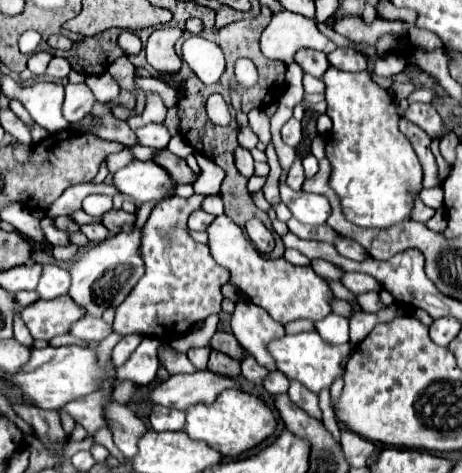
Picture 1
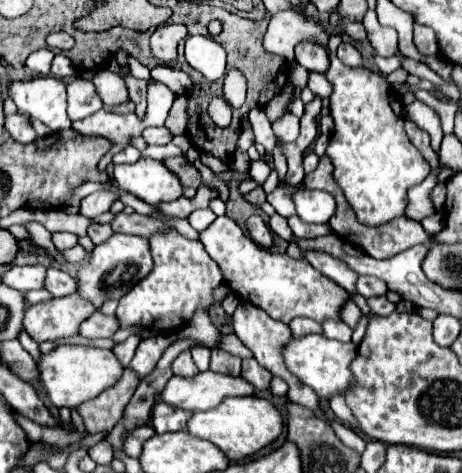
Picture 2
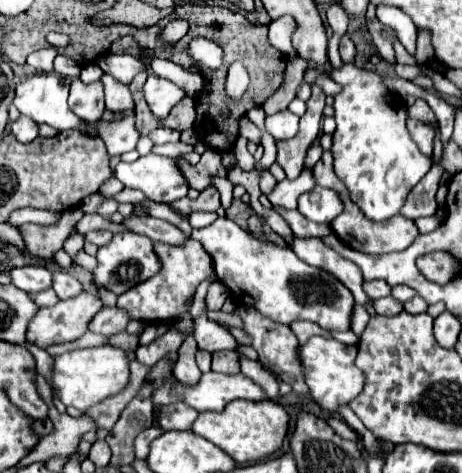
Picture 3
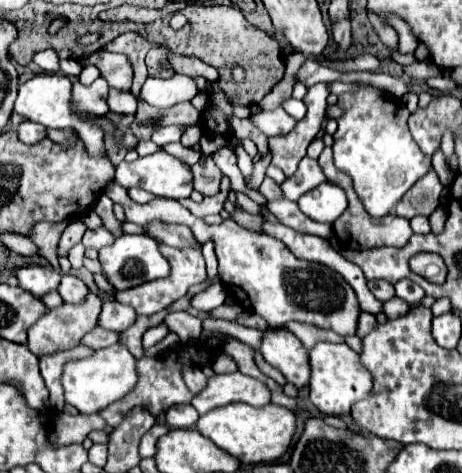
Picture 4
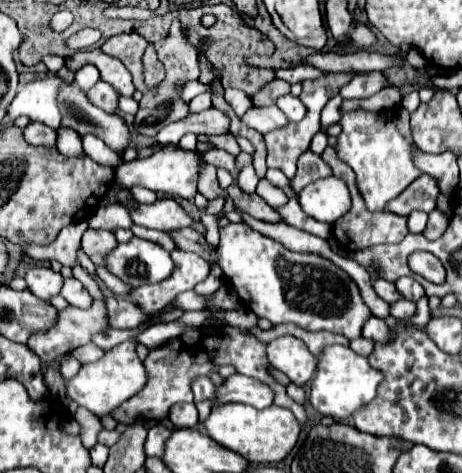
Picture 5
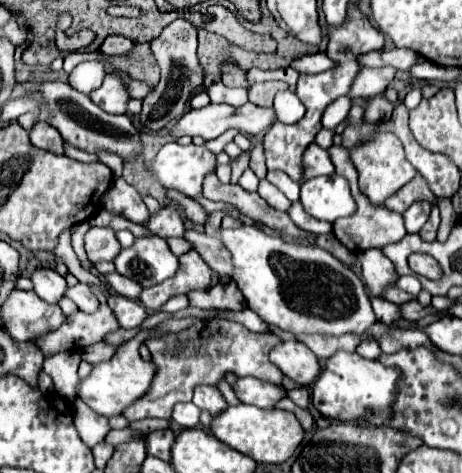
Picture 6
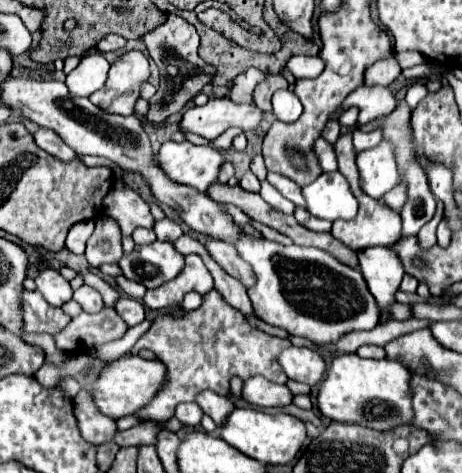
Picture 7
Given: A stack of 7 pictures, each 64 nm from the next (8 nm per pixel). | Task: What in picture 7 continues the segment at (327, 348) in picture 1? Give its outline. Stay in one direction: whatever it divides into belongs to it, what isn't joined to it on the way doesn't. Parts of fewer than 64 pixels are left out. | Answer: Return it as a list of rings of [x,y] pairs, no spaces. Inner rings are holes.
[[[358,354],[336,356],[330,362],[330,368],[326,370],[324,380],[318,384],[316,404],[326,418],[332,418],[336,422],[360,424],[372,430],[392,430],[396,426],[408,424],[414,418],[412,406],[410,406],[410,372],[408,368],[404,368],[400,362],[394,362],[394,360],[366,360],[366,358],[360,358]]]

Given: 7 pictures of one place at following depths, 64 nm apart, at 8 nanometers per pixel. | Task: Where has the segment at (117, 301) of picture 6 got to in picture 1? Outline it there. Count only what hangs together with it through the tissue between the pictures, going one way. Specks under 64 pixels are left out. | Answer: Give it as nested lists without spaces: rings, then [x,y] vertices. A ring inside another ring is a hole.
[[[84,316],[70,328],[72,336],[80,340],[96,340],[96,342],[104,340],[110,332],[112,332],[112,326],[108,326],[102,318],[92,318],[92,316]]]

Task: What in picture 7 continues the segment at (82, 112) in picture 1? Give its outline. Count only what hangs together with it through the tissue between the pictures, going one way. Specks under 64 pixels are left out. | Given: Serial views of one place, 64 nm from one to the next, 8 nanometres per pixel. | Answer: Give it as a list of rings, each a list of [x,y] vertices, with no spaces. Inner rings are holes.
[[[132,50],[110,66],[104,88],[96,90],[90,96],[90,102],[104,112],[130,116],[134,112],[134,102],[138,100],[140,84],[146,82],[148,76],[148,60],[140,52]]]

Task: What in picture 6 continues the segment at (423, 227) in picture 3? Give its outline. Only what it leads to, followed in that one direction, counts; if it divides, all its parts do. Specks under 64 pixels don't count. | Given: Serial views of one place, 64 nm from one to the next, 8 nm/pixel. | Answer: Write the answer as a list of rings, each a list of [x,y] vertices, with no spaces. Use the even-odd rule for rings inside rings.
[[[416,202],[412,204],[406,212],[404,212],[404,224],[408,232],[420,232],[420,228],[426,224],[428,216],[430,216],[432,204],[428,202]]]

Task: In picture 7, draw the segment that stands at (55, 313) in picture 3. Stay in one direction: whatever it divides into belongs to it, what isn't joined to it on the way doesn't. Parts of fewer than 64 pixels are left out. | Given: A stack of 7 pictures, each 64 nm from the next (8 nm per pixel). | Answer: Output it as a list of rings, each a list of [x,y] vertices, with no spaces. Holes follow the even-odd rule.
[[[102,308],[96,314],[78,314],[70,324],[54,336],[56,348],[62,352],[84,352],[98,344],[118,340],[124,336],[128,326],[116,314],[114,308]]]

